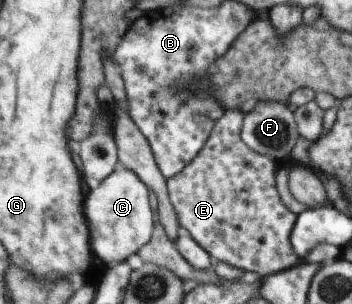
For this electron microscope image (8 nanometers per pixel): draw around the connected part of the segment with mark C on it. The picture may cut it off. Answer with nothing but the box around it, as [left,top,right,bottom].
[84,167,151,266]

